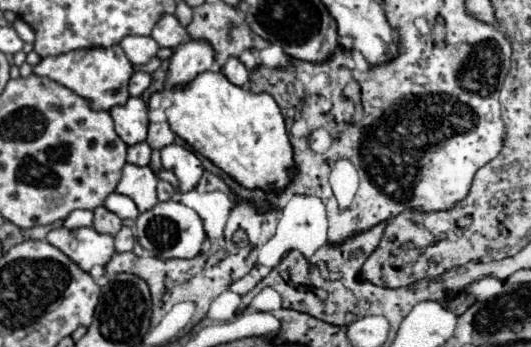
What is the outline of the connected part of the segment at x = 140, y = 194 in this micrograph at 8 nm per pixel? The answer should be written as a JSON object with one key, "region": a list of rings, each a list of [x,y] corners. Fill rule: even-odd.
{"region":[[[125,164],[123,168],[123,178],[117,184],[117,194],[129,196],[139,212],[145,212],[157,204],[157,176],[149,166],[135,166],[135,164]]]}

